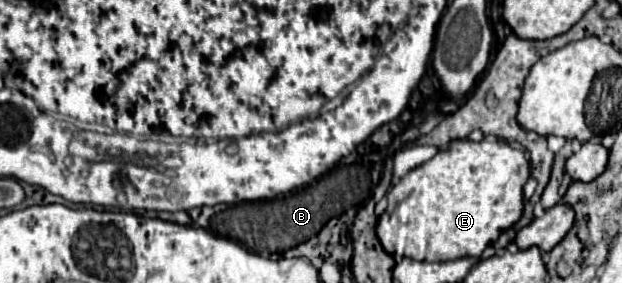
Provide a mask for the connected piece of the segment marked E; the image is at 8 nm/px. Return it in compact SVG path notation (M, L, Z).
M469 139L453 141L447 151L439 151L431 161L427 161L421 167L409 171L395 187L391 187L391 191L387 193L389 207L387 207L385 215L379 219L379 223L377 223L377 237L379 237L381 245L383 245L383 249L389 255L393 255L393 257L409 257L409 259L431 261L431 263L437 263L437 261L453 261L453 259L461 259L461 257L481 257L481 253L485 251L485 247L489 247L491 243L495 243L497 237L505 229L509 229L513 223L517 223L521 219L521 215L523 215L523 185L525 185L525 181L529 177L531 177L531 167L529 167L529 161L527 161L523 149L511 147L509 143L499 141L499 139L483 139L481 143L473 143Z

